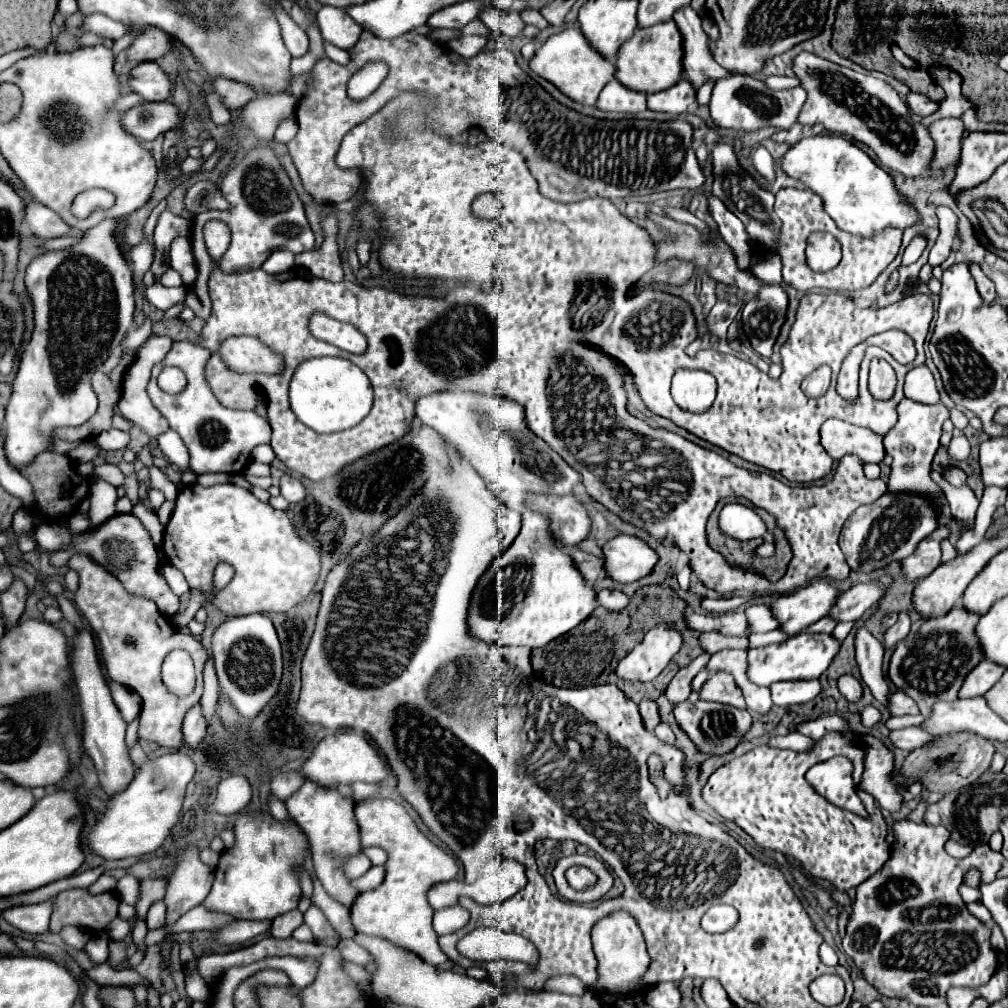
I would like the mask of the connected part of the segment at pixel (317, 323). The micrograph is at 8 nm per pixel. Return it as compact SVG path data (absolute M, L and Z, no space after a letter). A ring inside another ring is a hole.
M316 313L312 317L310 331L316 339L322 339L342 351L354 355L362 355L366 351L366 337L356 327L348 327L346 323L324 317L324 313Z

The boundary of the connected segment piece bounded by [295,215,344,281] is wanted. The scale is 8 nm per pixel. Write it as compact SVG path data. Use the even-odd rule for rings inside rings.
M328 215L324 219L324 233L326 241L319 249L307 251L295 256L297 266L308 269L315 277L330 279L330 281L342 281L342 261L336 247L336 217Z

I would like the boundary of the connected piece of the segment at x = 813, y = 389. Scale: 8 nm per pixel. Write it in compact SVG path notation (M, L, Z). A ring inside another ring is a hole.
M820 367L804 379L802 391L810 397L820 397L826 393L828 385L830 385L830 367Z

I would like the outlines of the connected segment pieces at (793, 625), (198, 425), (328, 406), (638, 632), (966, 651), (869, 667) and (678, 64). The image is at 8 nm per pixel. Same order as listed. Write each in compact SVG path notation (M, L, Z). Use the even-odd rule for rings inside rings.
M816 579L806 587L800 587L788 595L782 595L772 603L776 619L782 623L782 631L796 635L808 625L826 617L838 601L838 587L828 579Z
M178 341L172 345L170 353L166 355L166 359L162 363L158 363L154 369L152 369L152 377L150 377L150 383L148 383L148 395L154 403L154 407L168 419L170 423L170 429L174 429L180 439L184 441L184 445L188 447L188 453L190 453L190 469L196 473L196 475L202 475L202 473L228 473L228 475L235 475L234 473L242 473L248 463L250 463L250 453L256 445L260 443L270 443L270 425L266 418L256 414L254 410L234 410L222 406L207 383L204 375L205 366L210 359L210 352L196 343L190 343L190 341ZM160 365L174 365L178 369L182 369L186 373L187 385L186 389L178 395L170 395L170 393L164 393L158 385L156 385L156 379L160 375Z
M316 357L296 369L289 385L293 413L316 433L334 433L358 425L372 409L370 379L350 361L338 357Z
M650 585L642 587L628 607L624 611L612 613L604 607L598 607L584 623L580 623L576 629L572 629L568 635L558 637L556 641L550 641L546 647L532 651L532 667L538 677L542 677L546 683L556 687L590 687L590 685L604 685L604 683L620 683L616 675L616 665L620 659L630 653L648 633L648 629L654 623L668 623L668 621L680 621L680 613L686 617L686 601L676 597L676 591L672 587L664 585Z
M954 607L942 617L918 619L912 623L908 637L904 637L896 647L888 669L890 679L898 689L902 689L908 697L912 697L918 703L920 713L924 717L930 717L932 705L938 699L942 701L958 699L960 685L964 683L968 673L980 661L984 661L984 653L976 637L978 619L980 619L978 613L968 613L962 607Z
M858 629L856 661L860 667L860 675L862 675L864 683L870 687L874 699L880 701L882 705L888 705L890 687L888 687L888 683L884 679L884 671L882 671L884 651L886 651L886 647L878 639L874 639L866 629Z
M672 19L660 25L652 25L648 29L638 27L632 39L628 39L618 51L616 79L620 79L628 89L656 93L668 89L682 77L682 57L684 57L682 35Z

